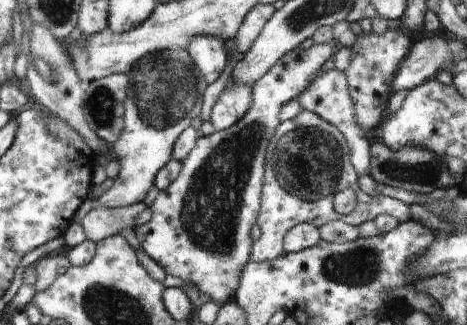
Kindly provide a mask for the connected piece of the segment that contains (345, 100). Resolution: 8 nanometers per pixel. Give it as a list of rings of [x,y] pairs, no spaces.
[[[337,69],[328,73],[320,72],[311,85],[298,97],[297,101],[305,110],[316,113],[319,117],[332,123],[345,136],[350,151],[350,160],[359,176],[367,174],[370,168],[371,141],[355,121],[354,105],[348,92],[346,75]]]

